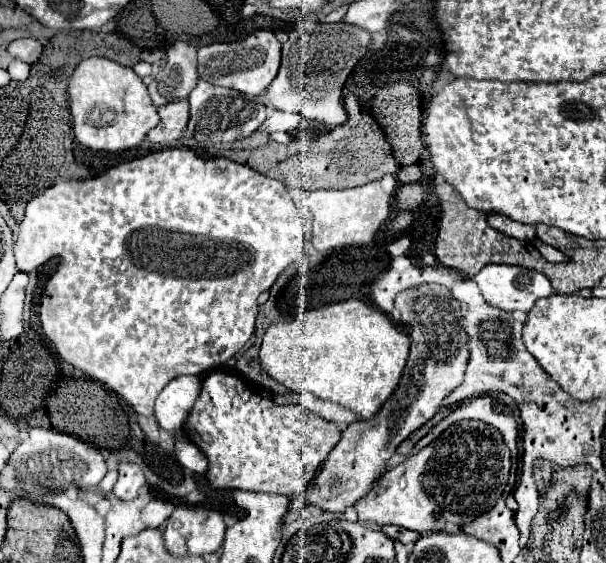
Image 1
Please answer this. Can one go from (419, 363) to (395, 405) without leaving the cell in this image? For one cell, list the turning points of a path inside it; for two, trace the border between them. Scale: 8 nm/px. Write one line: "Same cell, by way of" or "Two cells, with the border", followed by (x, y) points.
Same cell, by way of (412, 388)

